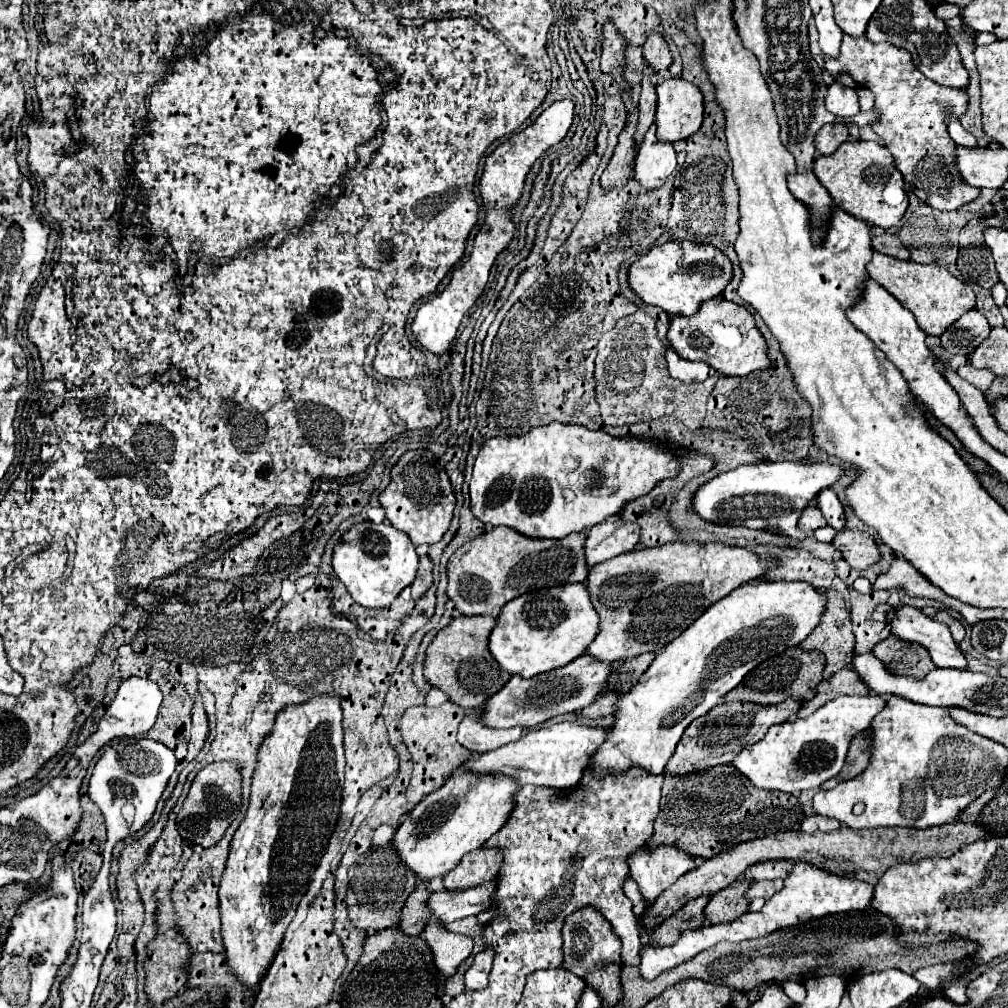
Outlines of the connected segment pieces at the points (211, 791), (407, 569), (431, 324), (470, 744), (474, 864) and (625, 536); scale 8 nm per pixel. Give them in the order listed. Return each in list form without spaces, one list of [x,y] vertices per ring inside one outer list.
[[[218,761],[206,765],[194,779],[192,789],[184,801],[184,807],[178,813],[178,831],[180,835],[196,845],[202,847],[212,847],[216,845],[228,825],[236,819],[236,811],[242,807],[240,799],[242,791],[242,775],[240,775],[240,765],[236,761]]]
[[[364,521],[342,535],[342,543],[334,547],[332,565],[358,605],[368,609],[384,609],[390,607],[402,589],[414,583],[418,571],[418,553],[408,535],[394,529],[388,521],[380,525]]]
[[[562,99],[552,103],[546,111],[540,113],[540,117],[528,125],[524,131],[514,133],[506,143],[502,143],[486,161],[486,169],[480,181],[480,195],[482,195],[482,203],[486,207],[486,219],[474,239],[474,249],[470,259],[464,263],[464,267],[456,269],[452,273],[452,279],[448,283],[448,287],[436,297],[426,301],[418,313],[416,319],[412,323],[412,333],[416,337],[416,341],[426,347],[428,351],[432,351],[434,355],[442,355],[448,351],[450,343],[454,341],[460,321],[466,315],[466,311],[476,303],[476,299],[480,297],[480,293],[484,291],[488,277],[490,277],[490,269],[498,257],[500,251],[504,251],[510,241],[514,239],[514,223],[512,223],[512,215],[510,209],[520,201],[522,197],[522,189],[524,189],[524,181],[526,175],[530,173],[532,165],[536,163],[536,159],[546,153],[550,147],[558,145],[574,119],[574,103],[570,99]]]
[[[470,711],[458,727],[458,743],[472,753],[486,753],[498,749],[510,741],[520,739],[520,735],[522,735],[522,727],[510,727],[510,729],[486,727],[482,723],[480,711]]]
[[[476,849],[444,877],[444,887],[454,891],[454,889],[466,889],[466,887],[476,887],[480,883],[496,879],[500,865],[502,865],[502,851],[500,849]]]
[[[620,517],[606,519],[590,529],[586,539],[586,559],[588,565],[598,565],[616,555],[634,551],[640,543],[640,525],[626,523]]]

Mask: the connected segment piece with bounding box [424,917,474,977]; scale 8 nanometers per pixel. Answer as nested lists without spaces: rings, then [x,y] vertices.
[[[436,917],[428,921],[424,939],[428,939],[432,953],[436,955],[436,967],[440,967],[440,973],[444,977],[452,977],[474,947],[474,941],[470,937],[448,931]]]

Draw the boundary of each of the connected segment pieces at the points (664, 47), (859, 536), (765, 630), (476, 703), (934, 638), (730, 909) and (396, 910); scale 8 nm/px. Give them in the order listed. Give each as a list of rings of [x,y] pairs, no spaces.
[[[652,31],[652,35],[646,39],[644,43],[644,59],[648,65],[652,65],[656,71],[660,69],[668,69],[672,63],[672,55],[668,49],[668,43],[664,41],[664,37],[656,31]]]
[[[842,529],[836,535],[836,539],[832,541],[832,545],[838,551],[842,551],[844,559],[858,571],[870,569],[874,563],[878,563],[882,559],[882,555],[876,547],[876,541],[868,533]]]
[[[756,581],[738,587],[732,591],[732,595],[726,595],[708,607],[700,619],[696,619],[680,637],[676,637],[672,643],[668,643],[668,647],[664,647],[664,651],[656,655],[654,663],[648,667],[644,677],[640,677],[638,685],[630,693],[622,695],[614,715],[614,725],[608,729],[608,739],[596,751],[588,769],[592,769],[596,777],[604,777],[638,765],[646,771],[652,771],[654,775],[662,775],[684,729],[694,719],[706,715],[714,705],[718,705],[722,697],[732,691],[744,679],[744,675],[764,659],[770,659],[788,647],[800,645],[820,623],[826,611],[826,603],[826,595],[806,581]]]
[[[456,617],[442,629],[426,651],[424,677],[438,689],[442,689],[450,701],[464,709],[480,709],[486,699],[498,693],[508,681],[510,673],[504,671],[488,649],[488,637],[496,627],[494,617]]]
[[[906,605],[894,613],[892,635],[900,635],[900,639],[924,645],[936,667],[952,667],[952,669],[968,667],[968,661],[954,643],[950,629],[944,623],[926,617],[922,611],[914,607]]]
[[[734,881],[726,889],[714,893],[706,907],[706,923],[728,923],[744,915],[750,905],[750,899],[746,899],[750,885],[750,881]]]
[[[392,843],[384,847],[370,847],[370,851],[354,863],[348,879],[350,879],[350,885],[348,885],[346,903],[348,903],[350,919],[358,929],[364,929],[370,933],[398,925],[400,911],[418,881],[416,873],[404,865],[404,861],[400,859]]]

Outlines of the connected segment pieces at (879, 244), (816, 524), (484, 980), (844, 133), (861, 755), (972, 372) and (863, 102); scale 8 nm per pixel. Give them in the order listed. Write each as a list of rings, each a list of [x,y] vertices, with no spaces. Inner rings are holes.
[[[890,233],[876,235],[872,239],[872,247],[874,247],[874,251],[890,255],[890,257],[896,257],[896,259],[908,259],[910,257],[908,249],[902,245],[902,241],[898,239],[898,235],[890,235]]]
[[[808,507],[808,511],[804,511],[804,515],[800,517],[800,523],[798,523],[800,531],[804,531],[804,533],[812,533],[824,525],[828,525],[828,523],[818,507]]]
[[[486,947],[482,953],[476,955],[474,965],[466,971],[466,989],[484,989],[488,985],[492,961],[494,961],[494,949],[492,947]]]
[[[834,121],[830,125],[824,125],[816,133],[814,145],[822,155],[828,155],[828,153],[834,153],[846,139],[848,139],[848,127],[842,121]]]
[[[862,733],[856,735],[856,739],[852,739],[848,755],[846,755],[846,763],[844,763],[844,767],[842,767],[840,775],[838,775],[840,781],[848,781],[848,779],[860,775],[866,769],[866,765],[870,761],[870,755],[868,755],[870,745],[872,745],[870,739],[866,735],[862,735]]]
[[[966,365],[966,367],[960,367],[958,369],[958,375],[964,377],[966,381],[970,381],[974,387],[978,387],[980,391],[986,391],[990,387],[990,383],[994,381],[994,373],[988,371],[988,369],[976,369],[972,365]]]
[[[860,87],[858,89],[858,97],[860,97],[860,111],[870,111],[874,107],[874,95],[872,95],[872,91]]]

